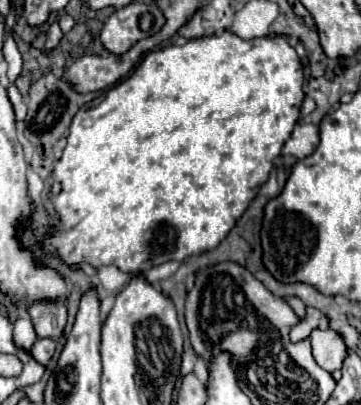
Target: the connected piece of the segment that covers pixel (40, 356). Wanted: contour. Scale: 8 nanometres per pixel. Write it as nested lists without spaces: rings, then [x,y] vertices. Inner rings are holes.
[[[37,337],[37,341],[31,347],[31,355],[39,363],[43,363],[43,365],[49,363],[49,359],[51,359],[53,353],[55,353],[55,341],[53,339],[41,339],[41,337]]]

